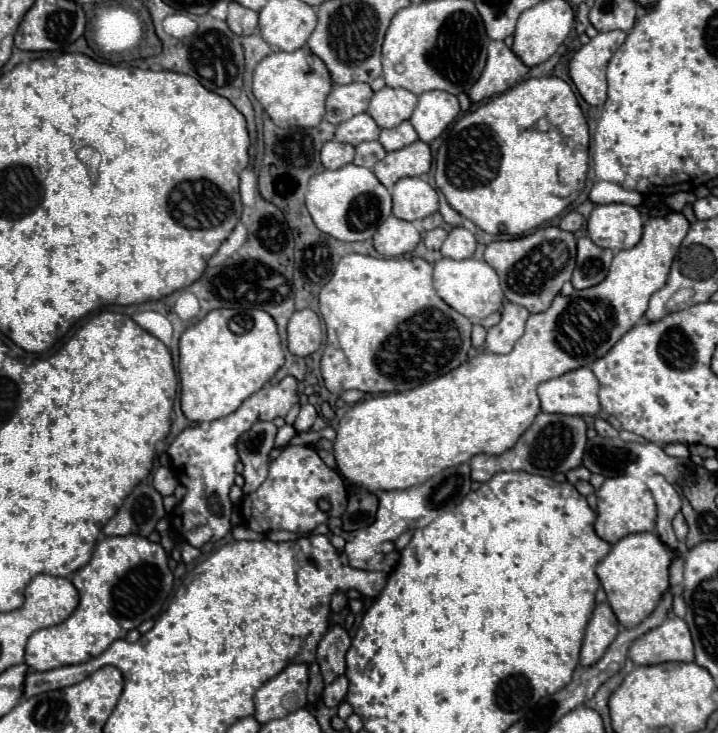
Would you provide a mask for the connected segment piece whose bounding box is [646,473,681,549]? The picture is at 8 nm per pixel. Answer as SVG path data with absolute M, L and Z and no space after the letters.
M658 473L650 475L646 479L648 489L652 491L658 507L658 535L664 543L668 543L672 549L678 547L678 539L672 531L672 519L681 510L681 498L678 497L676 489Z

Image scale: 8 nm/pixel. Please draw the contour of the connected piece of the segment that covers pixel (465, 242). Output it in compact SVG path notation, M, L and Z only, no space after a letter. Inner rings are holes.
M454 227L440 249L440 253L448 259L468 259L474 255L474 251L476 251L474 233L470 233L464 227Z

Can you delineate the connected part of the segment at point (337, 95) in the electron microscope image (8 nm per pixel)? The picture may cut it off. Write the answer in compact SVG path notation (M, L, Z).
M366 83L334 85L332 93L326 99L326 121L340 125L358 113L366 113L372 93L374 91Z

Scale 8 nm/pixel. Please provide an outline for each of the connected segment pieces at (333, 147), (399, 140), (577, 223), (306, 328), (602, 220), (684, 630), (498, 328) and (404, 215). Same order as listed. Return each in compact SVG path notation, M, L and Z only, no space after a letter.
M328 141L320 151L320 161L326 169L340 169L354 159L354 147L338 141Z
M406 121L394 129L382 129L378 141L382 143L382 147L386 151L396 151L396 149L402 149L402 147L418 141L418 135L416 135L414 127L410 125L410 121Z
M570 211L570 213L566 213L566 215L562 217L562 221L560 221L558 227L560 227L562 231L570 231L570 233L574 233L574 231L578 231L578 229L582 227L582 223L584 223L582 215L576 213L576 211Z
M302 309L290 317L288 323L288 349L298 357L312 355L322 343L320 319L314 311Z
M610 203L596 205L588 219L588 237L606 249L632 249L644 231L642 213L636 207Z
M678 617L666 619L662 625L638 637L628 651L628 657L636 665L656 665L666 661L692 663L694 645L688 625Z
M506 303L502 307L502 321L488 329L488 337L486 337L488 351L492 353L512 351L514 343L522 337L526 319L528 319L528 311L522 305Z
M404 177L392 189L392 213L404 221L420 221L438 211L438 193L420 177Z

